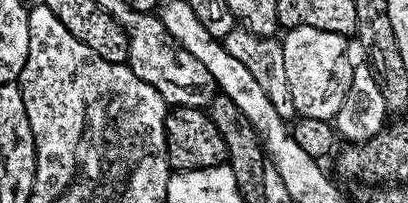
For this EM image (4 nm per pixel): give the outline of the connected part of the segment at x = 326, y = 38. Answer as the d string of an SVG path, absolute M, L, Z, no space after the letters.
M293 27L282 36L285 53L285 74L289 77L289 90L293 93L293 105L302 117L334 120L337 109L341 109L341 101L345 101L345 93L349 93L353 60L347 52L348 36L338 35L316 27Z

